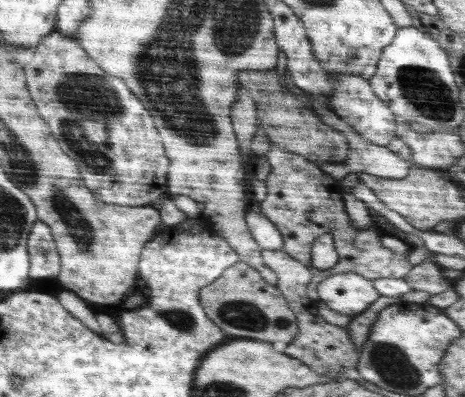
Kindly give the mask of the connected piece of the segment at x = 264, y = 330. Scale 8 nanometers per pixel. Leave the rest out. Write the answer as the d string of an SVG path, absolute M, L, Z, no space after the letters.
M240 260L199 293L207 318L229 336L274 342L280 346L286 346L297 336L298 320L283 293L265 282L258 270Z

